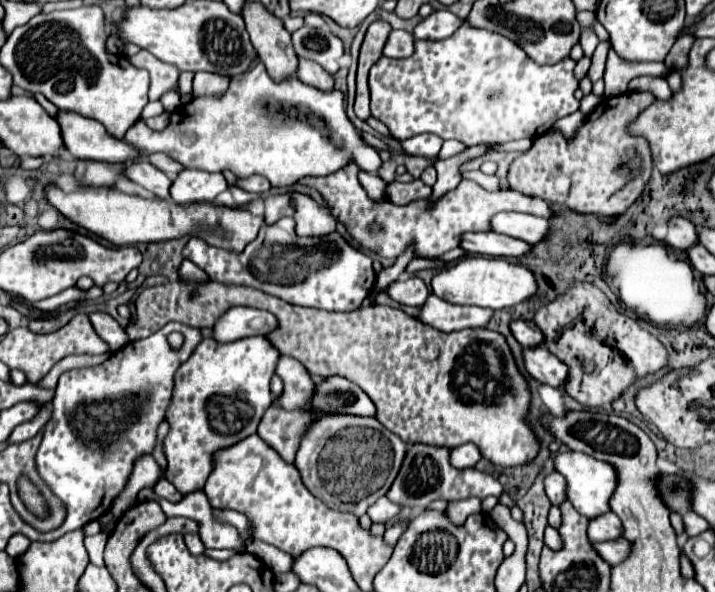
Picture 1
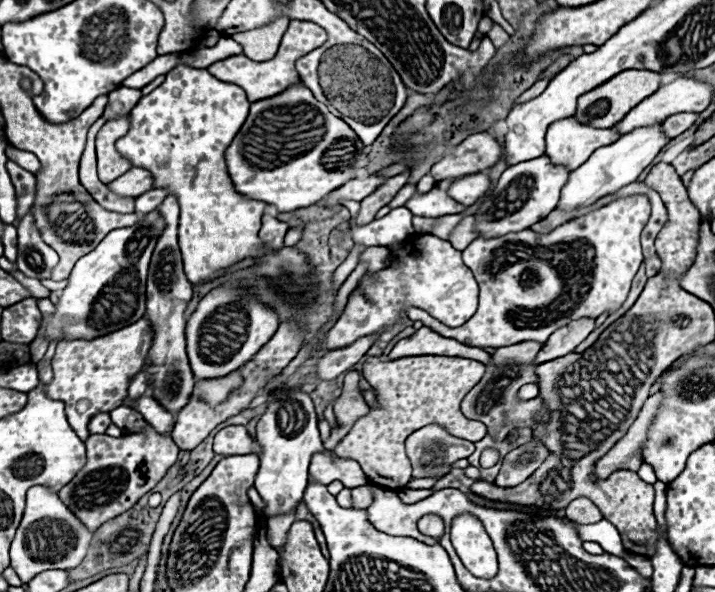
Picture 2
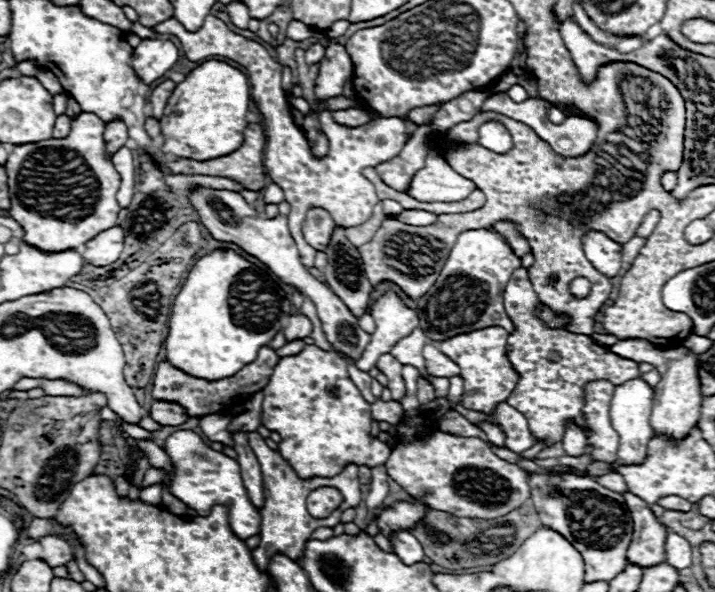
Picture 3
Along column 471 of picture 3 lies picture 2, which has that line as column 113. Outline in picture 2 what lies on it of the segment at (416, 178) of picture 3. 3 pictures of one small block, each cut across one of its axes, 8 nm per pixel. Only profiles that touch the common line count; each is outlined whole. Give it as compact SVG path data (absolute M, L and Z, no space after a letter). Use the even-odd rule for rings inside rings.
M130 168L122 176L118 176L114 182L108 184L108 190L112 190L118 196L140 196L152 188L152 176L150 172L142 168Z

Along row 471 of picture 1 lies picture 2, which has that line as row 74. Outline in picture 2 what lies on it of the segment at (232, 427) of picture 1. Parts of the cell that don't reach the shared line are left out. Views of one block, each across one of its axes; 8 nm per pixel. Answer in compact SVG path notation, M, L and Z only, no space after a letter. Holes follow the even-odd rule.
M178 64L176 68L172 68L168 74L166 74L166 80L156 88L152 90L148 96L142 96L140 102L132 108L130 112L130 130L126 136L122 136L120 140L116 140L116 150L136 168L146 168L152 172L152 178L154 178L154 186L152 188L160 188L160 190L166 190L170 194L174 194L178 198L178 204L180 204L180 226L178 226L178 240L180 240L180 250L182 250L182 258L184 258L184 272L188 276L188 280L192 284L200 284L204 280L210 280L216 276L218 270L222 268L228 268L230 264L236 264L238 260L244 260L246 256L254 256L260 252L260 246L262 242L258 242L258 230L260 230L260 222L262 222L262 214L264 214L264 208L266 204L262 200L252 200L252 198L246 198L242 194L238 194L234 190L234 184L228 176L228 170L226 170L226 160L224 160L224 154L226 154L226 148L232 144L234 136L238 134L238 130L242 128L246 116L248 116L248 108L250 108L250 102L246 98L246 92L236 86L236 84L228 84L228 82L222 82L218 78L214 78L208 70L204 68L190 68L190 66L184 66L184 64Z

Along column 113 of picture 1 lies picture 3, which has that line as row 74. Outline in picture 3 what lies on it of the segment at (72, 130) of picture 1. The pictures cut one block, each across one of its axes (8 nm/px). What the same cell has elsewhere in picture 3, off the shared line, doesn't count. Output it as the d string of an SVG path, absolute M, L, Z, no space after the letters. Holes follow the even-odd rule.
M142 40L132 54L132 68L142 84L162 78L178 60L178 48L170 40Z

